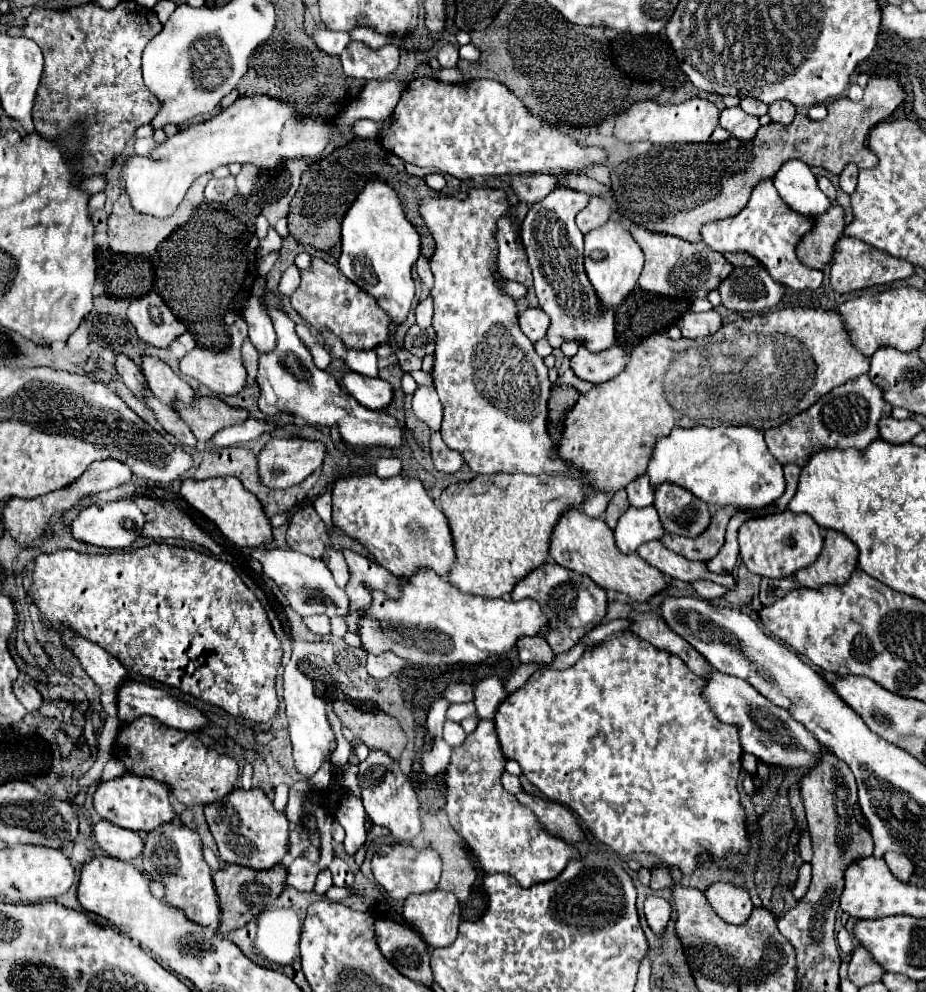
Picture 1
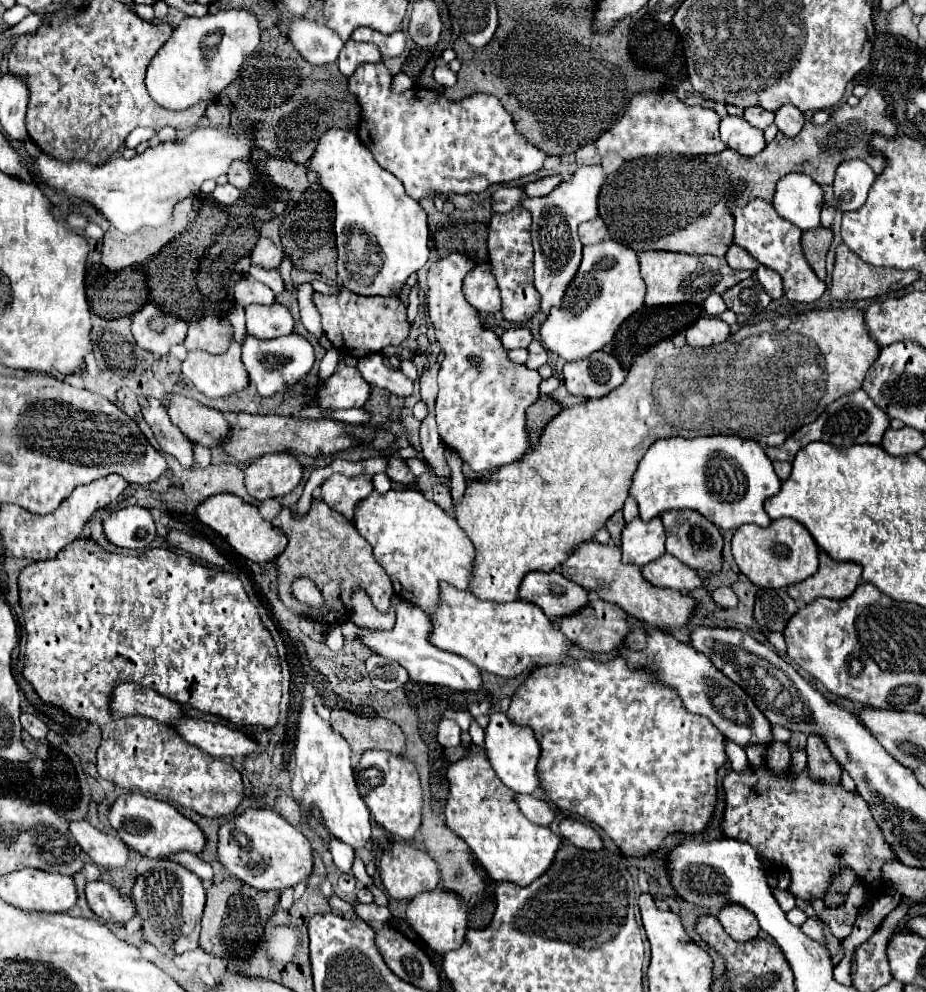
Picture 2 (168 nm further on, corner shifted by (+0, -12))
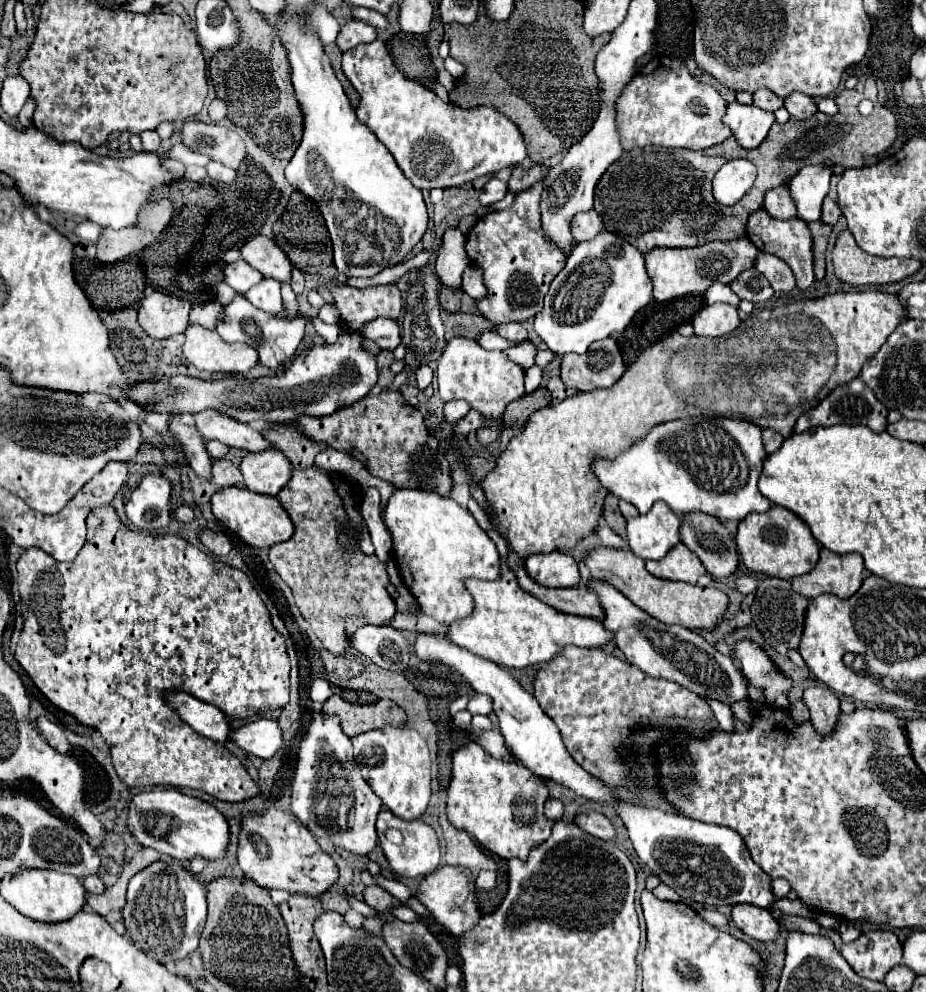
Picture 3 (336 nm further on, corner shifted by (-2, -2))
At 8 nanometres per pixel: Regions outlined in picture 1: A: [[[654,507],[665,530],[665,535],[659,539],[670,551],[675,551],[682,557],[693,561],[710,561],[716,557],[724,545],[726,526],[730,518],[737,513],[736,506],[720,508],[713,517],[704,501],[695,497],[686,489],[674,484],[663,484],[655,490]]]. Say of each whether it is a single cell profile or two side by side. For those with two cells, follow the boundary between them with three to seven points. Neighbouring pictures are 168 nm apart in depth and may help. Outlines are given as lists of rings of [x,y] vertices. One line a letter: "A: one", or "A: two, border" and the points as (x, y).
A: two, border (711, 517), (707, 528), (698, 536), (691, 537), (666, 533)

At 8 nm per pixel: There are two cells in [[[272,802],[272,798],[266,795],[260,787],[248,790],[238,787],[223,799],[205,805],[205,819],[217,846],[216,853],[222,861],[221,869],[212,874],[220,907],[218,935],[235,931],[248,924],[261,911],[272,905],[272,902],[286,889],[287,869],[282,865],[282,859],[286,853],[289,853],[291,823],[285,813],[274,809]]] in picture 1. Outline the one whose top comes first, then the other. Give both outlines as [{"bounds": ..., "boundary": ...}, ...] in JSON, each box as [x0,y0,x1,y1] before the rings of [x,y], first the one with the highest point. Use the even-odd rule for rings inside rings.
[{"bounds":[205,787,291,870],"boundary":[[[238,787],[223,799],[205,805],[205,819],[222,863],[255,870],[273,869],[282,864],[284,855],[289,853],[291,823],[285,813],[274,809],[272,802],[260,787],[248,790]]]},{"bounds":[212,863,287,935],"boundary":[[[222,863],[221,869],[212,874],[220,907],[218,935],[243,927],[261,911],[272,905],[272,902],[286,889],[286,877],[287,869],[282,864],[276,865],[273,869],[255,870],[240,865]]]}]

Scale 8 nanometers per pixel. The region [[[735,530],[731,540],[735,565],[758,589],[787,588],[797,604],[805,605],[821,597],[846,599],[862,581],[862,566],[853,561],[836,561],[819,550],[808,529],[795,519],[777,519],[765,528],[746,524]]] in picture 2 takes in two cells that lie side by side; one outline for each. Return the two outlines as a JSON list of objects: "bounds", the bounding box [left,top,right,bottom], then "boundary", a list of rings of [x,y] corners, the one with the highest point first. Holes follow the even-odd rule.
[{"bounds":[731,519,819,589],"boundary":[[[777,519],[765,528],[746,524],[735,530],[731,540],[735,565],[758,589],[788,588],[816,573],[819,566],[818,545],[808,529],[795,519]]]},{"bounds":[787,550,862,605],"boundary":[[[819,550],[819,566],[811,577],[787,588],[788,594],[799,605],[825,597],[846,599],[861,583],[862,566],[853,561],[836,561],[824,550]]]}]

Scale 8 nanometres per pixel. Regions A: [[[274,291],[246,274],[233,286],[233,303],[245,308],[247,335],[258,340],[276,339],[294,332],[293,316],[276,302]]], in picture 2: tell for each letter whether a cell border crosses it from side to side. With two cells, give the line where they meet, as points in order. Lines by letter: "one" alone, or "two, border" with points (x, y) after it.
A: two, border (277, 302), (271, 305), (249, 304), (245, 308)

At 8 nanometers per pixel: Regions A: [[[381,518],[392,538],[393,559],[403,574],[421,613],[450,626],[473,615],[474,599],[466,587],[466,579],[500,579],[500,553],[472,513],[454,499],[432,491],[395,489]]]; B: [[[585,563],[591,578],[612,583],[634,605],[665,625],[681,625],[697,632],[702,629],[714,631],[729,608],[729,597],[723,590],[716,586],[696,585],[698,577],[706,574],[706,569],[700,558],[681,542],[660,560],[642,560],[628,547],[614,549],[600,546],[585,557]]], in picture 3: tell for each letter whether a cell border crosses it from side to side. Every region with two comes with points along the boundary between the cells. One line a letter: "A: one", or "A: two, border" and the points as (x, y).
A: one
B: two, border (645, 560), (645, 568), (655, 576), (695, 584)

